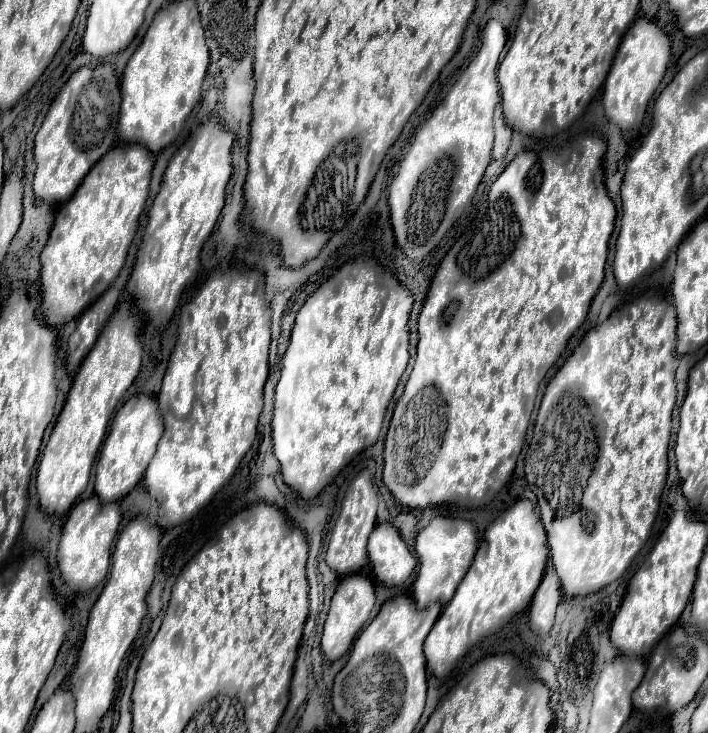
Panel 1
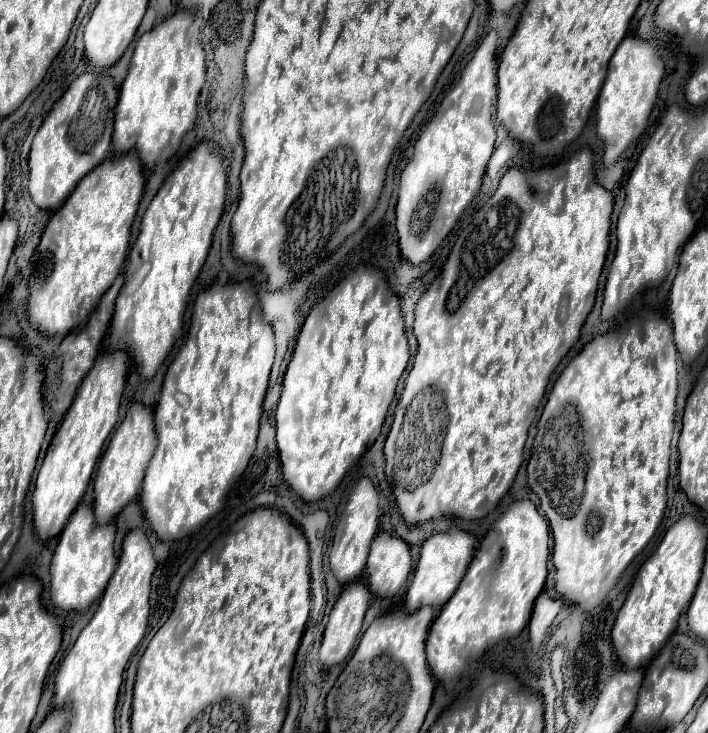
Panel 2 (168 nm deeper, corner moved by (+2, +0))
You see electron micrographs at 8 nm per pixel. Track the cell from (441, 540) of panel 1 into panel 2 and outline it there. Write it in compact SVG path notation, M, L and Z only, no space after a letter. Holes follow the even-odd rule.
M459 528L433 534L429 540L425 540L421 546L421 558L413 574L413 582L405 594L405 610L417 612L421 606L441 608L443 604L447 604L447 600L457 590L459 580L465 576L465 568L469 566L473 552L475 552L475 538L469 532L463 532Z

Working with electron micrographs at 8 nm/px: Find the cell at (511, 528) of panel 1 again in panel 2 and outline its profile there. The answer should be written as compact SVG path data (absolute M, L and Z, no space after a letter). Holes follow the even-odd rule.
M531 500L513 502L507 512L493 524L493 528L481 540L467 574L463 576L457 592L445 604L441 614L435 618L429 636L427 636L427 664L435 680L445 686L453 686L473 656L481 656L487 648L499 644L501 640L517 638L529 622L533 612L535 598L541 594L547 578L547 560L549 560L549 522L539 514L537 506Z

